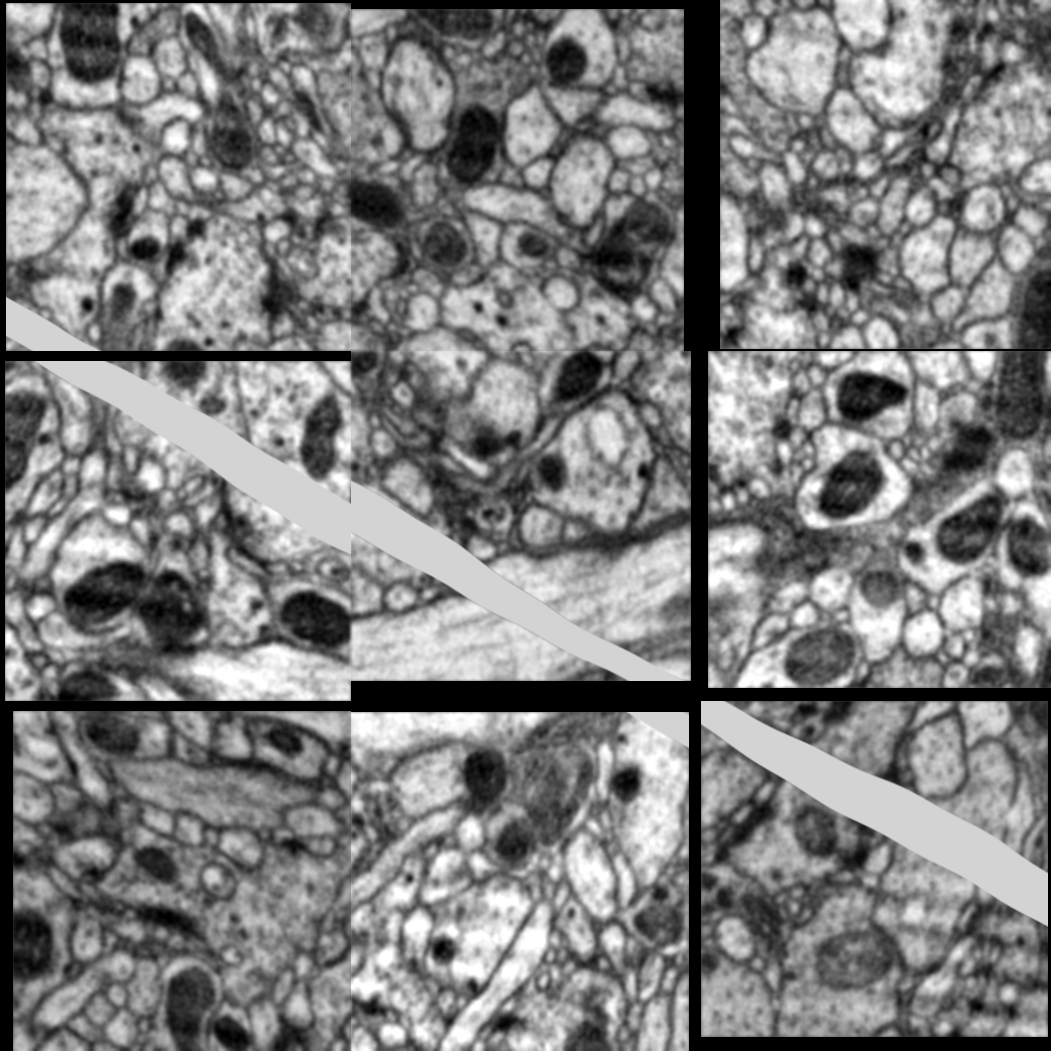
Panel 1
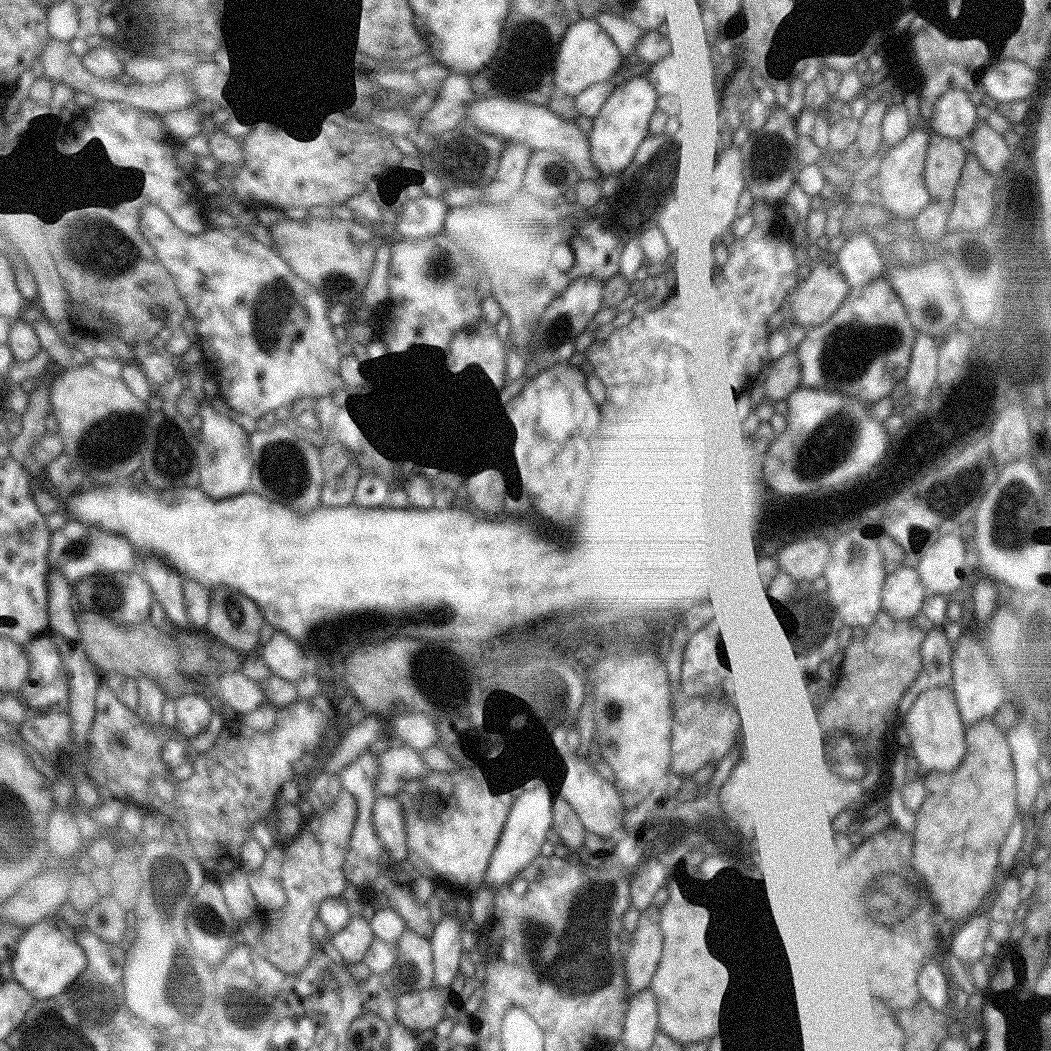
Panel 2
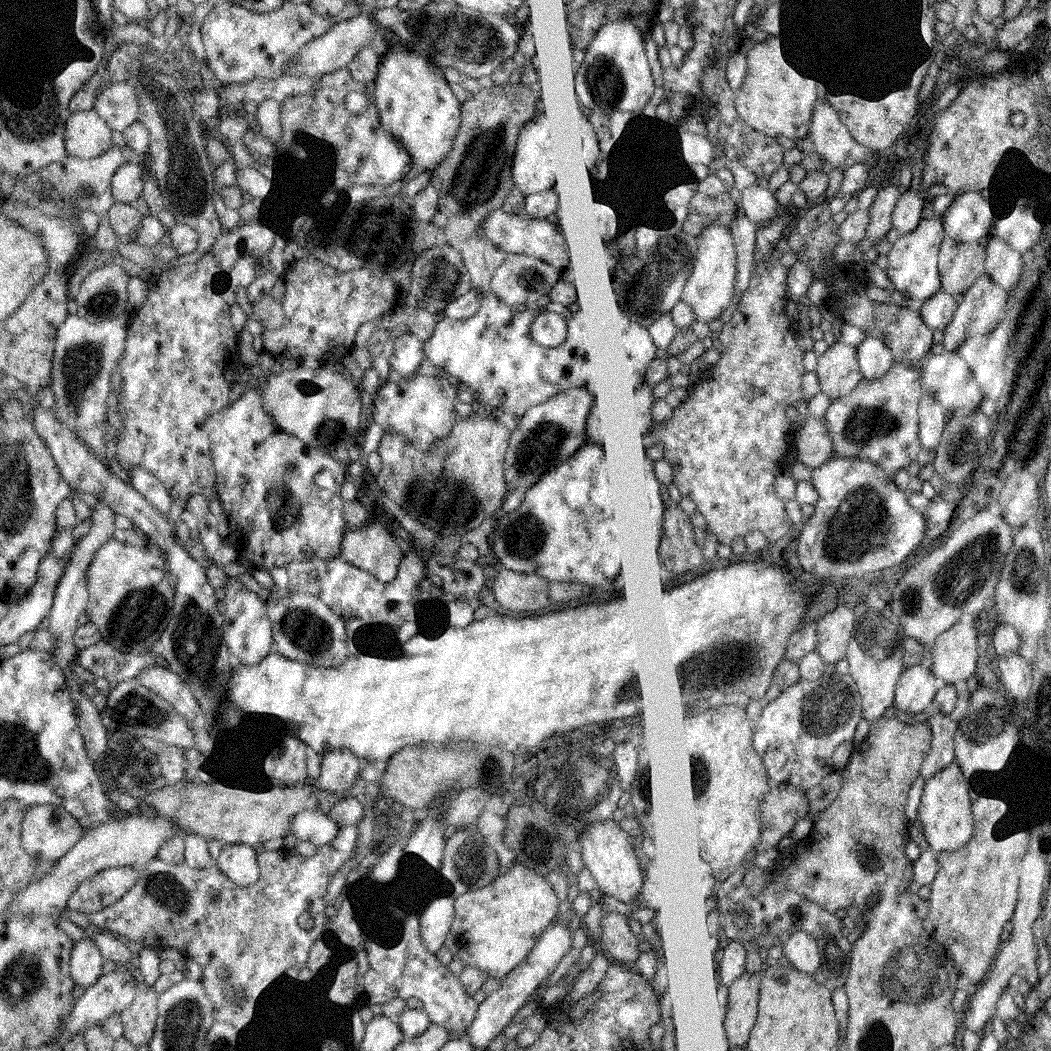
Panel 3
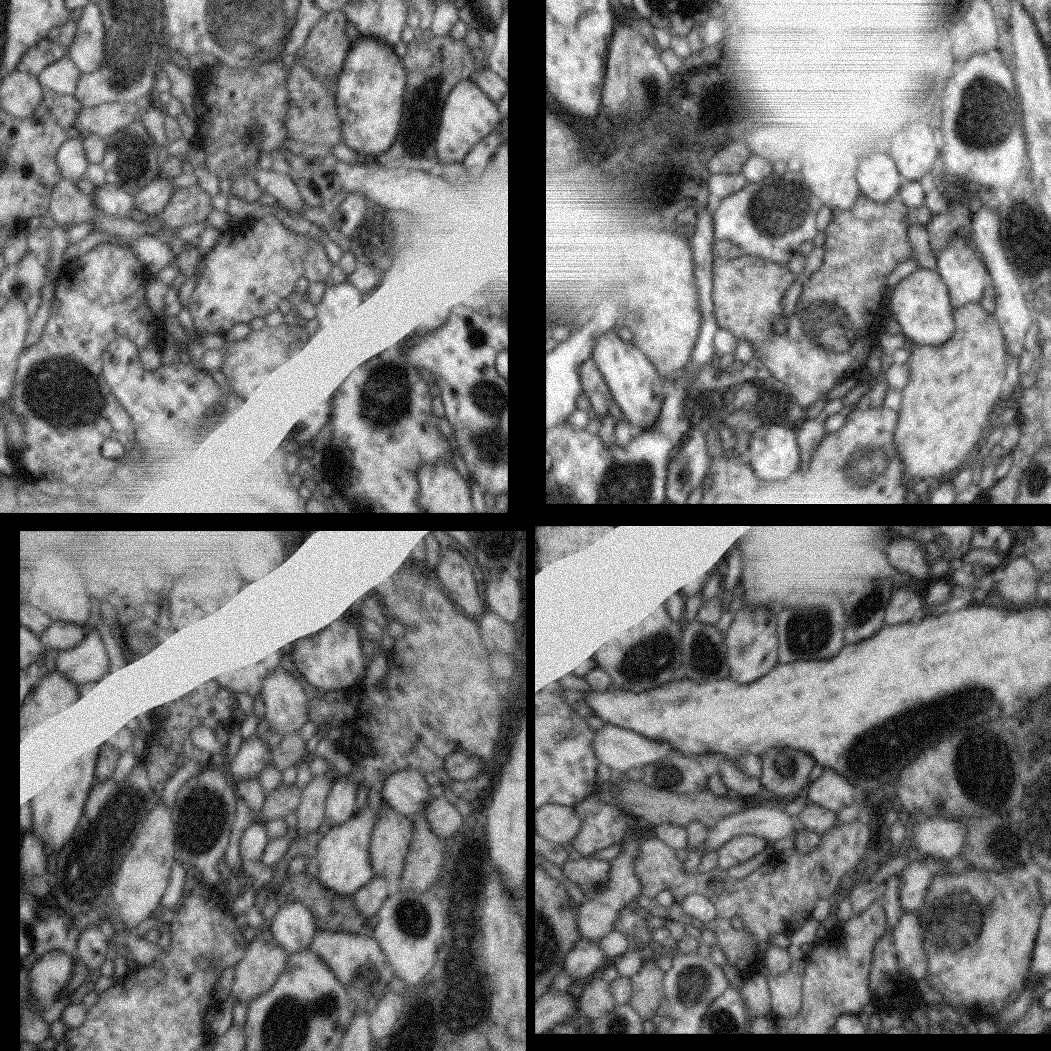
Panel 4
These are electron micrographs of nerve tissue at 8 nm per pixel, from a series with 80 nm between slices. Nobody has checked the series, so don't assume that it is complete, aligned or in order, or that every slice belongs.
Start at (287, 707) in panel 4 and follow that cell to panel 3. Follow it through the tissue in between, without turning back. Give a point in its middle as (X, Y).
(829, 138)

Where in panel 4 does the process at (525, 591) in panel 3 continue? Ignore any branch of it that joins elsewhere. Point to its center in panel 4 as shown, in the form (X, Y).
(1018, 581)

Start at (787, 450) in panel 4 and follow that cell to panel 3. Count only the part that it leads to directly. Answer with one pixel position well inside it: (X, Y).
(804, 954)

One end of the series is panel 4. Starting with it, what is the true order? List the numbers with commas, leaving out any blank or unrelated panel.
4, 2, 1, 3

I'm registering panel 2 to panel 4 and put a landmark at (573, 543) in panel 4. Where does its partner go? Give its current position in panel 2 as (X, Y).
(88, 411)

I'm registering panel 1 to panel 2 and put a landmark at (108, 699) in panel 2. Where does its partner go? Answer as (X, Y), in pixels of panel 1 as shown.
(138, 827)

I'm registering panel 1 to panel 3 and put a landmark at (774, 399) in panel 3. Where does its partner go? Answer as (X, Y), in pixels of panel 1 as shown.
(780, 356)

